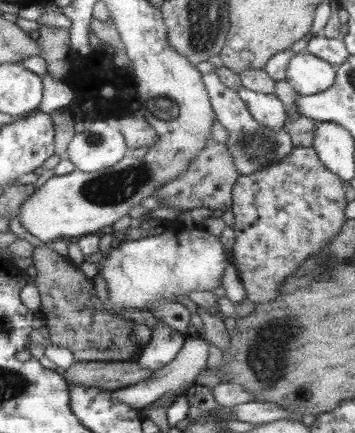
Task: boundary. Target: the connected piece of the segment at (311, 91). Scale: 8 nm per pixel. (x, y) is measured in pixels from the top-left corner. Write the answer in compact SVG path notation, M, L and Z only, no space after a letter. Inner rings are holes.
M310 53L292 57L285 80L298 95L316 95L332 88L337 80L336 67Z

